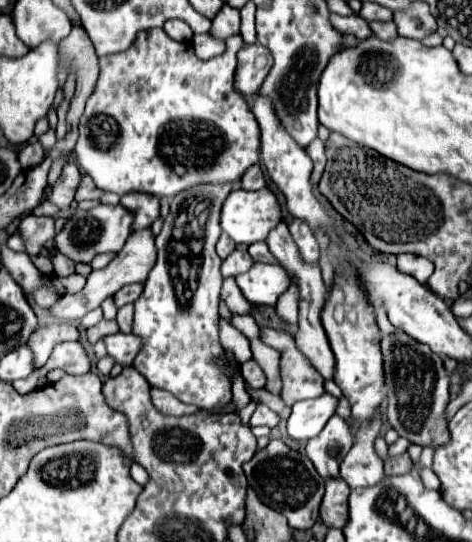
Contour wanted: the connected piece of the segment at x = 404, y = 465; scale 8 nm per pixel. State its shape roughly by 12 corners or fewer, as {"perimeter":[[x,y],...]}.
{"perimeter":[[408,454],[390,458],[384,474],[404,474],[412,468]]}

